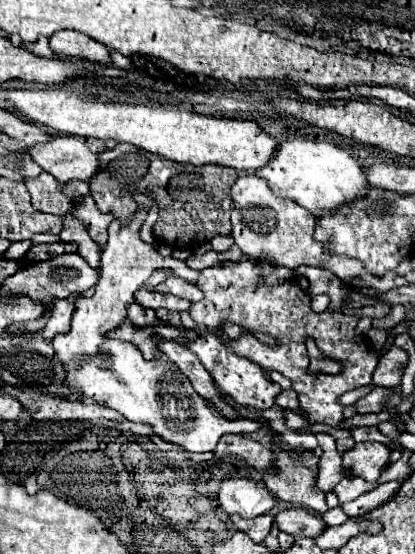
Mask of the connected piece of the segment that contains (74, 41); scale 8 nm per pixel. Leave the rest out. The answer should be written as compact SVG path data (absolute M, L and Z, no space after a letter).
M61 30L49 38L49 46L59 54L67 58L77 60L89 60L95 64L113 64L111 50L103 46L101 42L95 42L87 34L75 32L75 30Z

